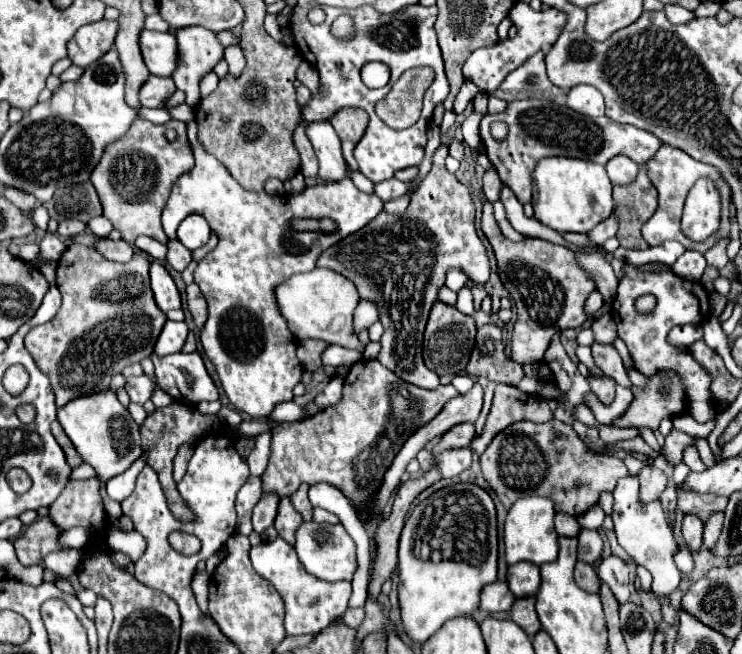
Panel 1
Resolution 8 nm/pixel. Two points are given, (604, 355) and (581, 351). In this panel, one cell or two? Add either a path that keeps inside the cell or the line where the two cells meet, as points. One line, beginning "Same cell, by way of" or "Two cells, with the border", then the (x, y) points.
Two cells, with the border (591, 347), (595, 364), (602, 370), (603, 373), (605, 373), (606, 376)

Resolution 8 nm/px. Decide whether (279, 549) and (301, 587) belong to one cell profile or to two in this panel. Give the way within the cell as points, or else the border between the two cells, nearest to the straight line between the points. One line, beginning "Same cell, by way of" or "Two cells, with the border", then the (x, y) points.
Same cell, by way of (285, 568)

